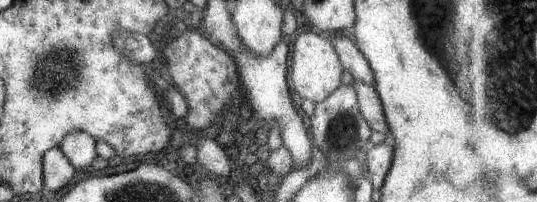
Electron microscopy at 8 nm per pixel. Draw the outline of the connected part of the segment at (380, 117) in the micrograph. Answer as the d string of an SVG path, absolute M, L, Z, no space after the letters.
M355 81L352 85L357 93L361 114L372 130L389 134L389 128L385 128L385 114L383 114L382 102L377 89L372 84L363 81Z

